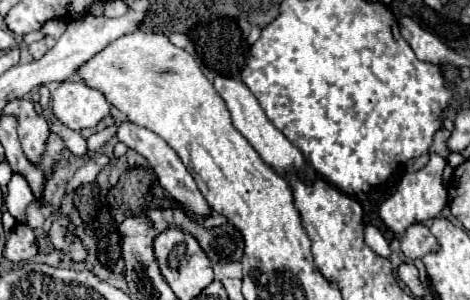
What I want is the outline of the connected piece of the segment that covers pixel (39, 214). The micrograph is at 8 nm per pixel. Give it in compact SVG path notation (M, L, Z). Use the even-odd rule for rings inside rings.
M35 203L35 205L29 205L25 225L29 225L31 229L41 227L41 225L43 225L43 219L45 219L47 215L51 215L51 209L49 209L49 207L45 207L45 205L37 205L37 203Z

